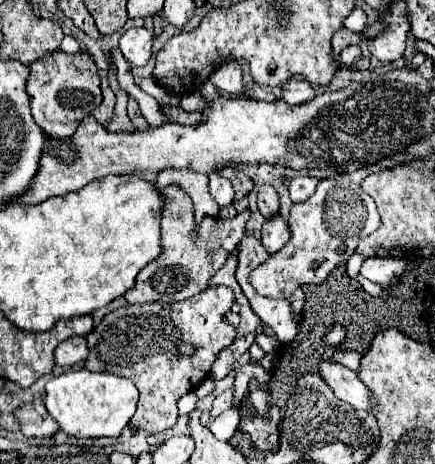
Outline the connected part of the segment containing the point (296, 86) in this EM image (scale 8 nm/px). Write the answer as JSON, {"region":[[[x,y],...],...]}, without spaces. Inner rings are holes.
{"region":[[[291,79],[281,87],[281,97],[289,105],[299,105],[315,97],[315,89],[305,79]]]}

